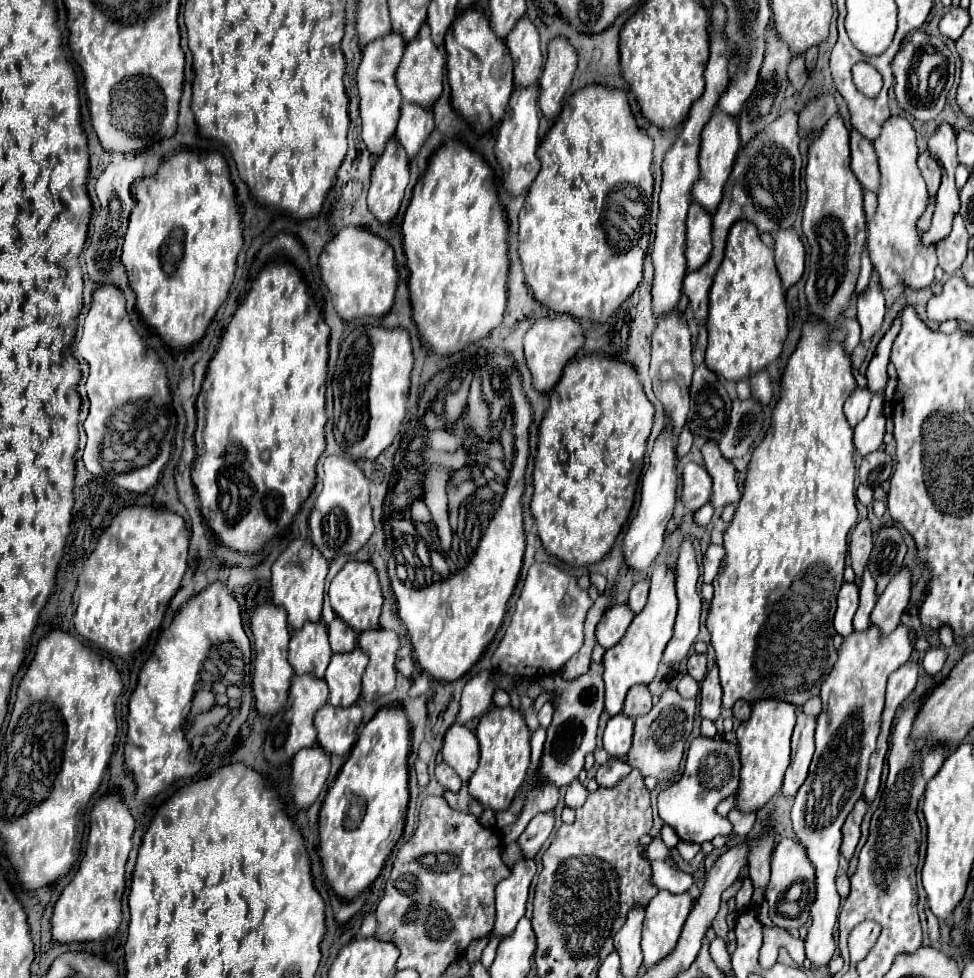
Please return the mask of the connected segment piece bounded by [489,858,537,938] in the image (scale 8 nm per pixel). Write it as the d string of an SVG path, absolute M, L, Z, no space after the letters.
M525 858L511 868L511 874L505 880L497 884L495 888L497 914L495 914L495 928L489 934L491 938L509 936L515 930L517 922L523 918L535 870L537 870L535 860Z

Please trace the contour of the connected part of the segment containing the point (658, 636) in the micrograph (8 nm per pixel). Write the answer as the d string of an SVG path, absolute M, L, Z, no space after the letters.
M657 562L653 572L651 572L649 582L651 582L651 592L649 592L647 606L633 618L631 626L627 628L625 638L617 646L609 648L605 652L605 658L603 658L603 666L605 666L605 674L603 674L603 678L605 678L605 710L609 712L609 716L615 716L615 714L621 712L625 694L633 684L649 684L655 678L663 650L673 636L673 622L675 622L675 616L677 616L675 570L671 566L667 566L665 562Z

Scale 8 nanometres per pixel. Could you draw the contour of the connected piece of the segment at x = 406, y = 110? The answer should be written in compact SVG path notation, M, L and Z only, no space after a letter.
M407 102L401 106L401 118L397 124L397 140L401 142L409 158L413 158L421 150L431 130L433 130L431 110L425 110L421 106L407 104Z

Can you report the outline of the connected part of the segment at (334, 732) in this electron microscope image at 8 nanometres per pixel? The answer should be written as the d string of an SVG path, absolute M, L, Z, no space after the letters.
M325 704L315 714L319 746L327 754L347 756L357 740L357 728L361 724L361 718L363 718L363 710L357 704L353 704L351 708L337 708Z

